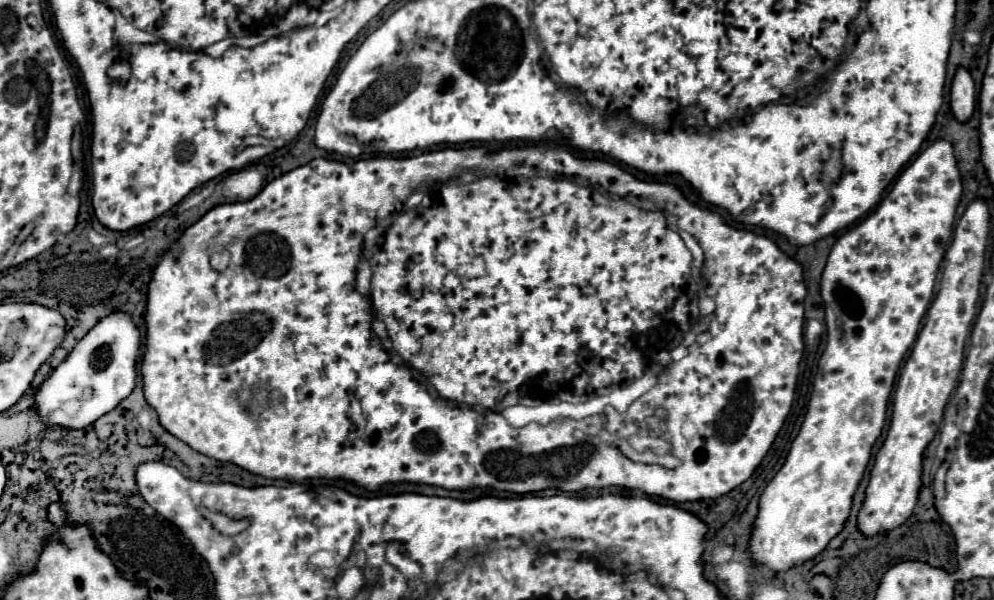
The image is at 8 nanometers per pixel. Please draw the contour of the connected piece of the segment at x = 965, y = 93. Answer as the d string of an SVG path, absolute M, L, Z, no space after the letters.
M960 68L956 72L956 76L952 80L952 88L950 88L950 108L958 122L966 122L972 116L974 102L976 102L974 80L968 70Z

